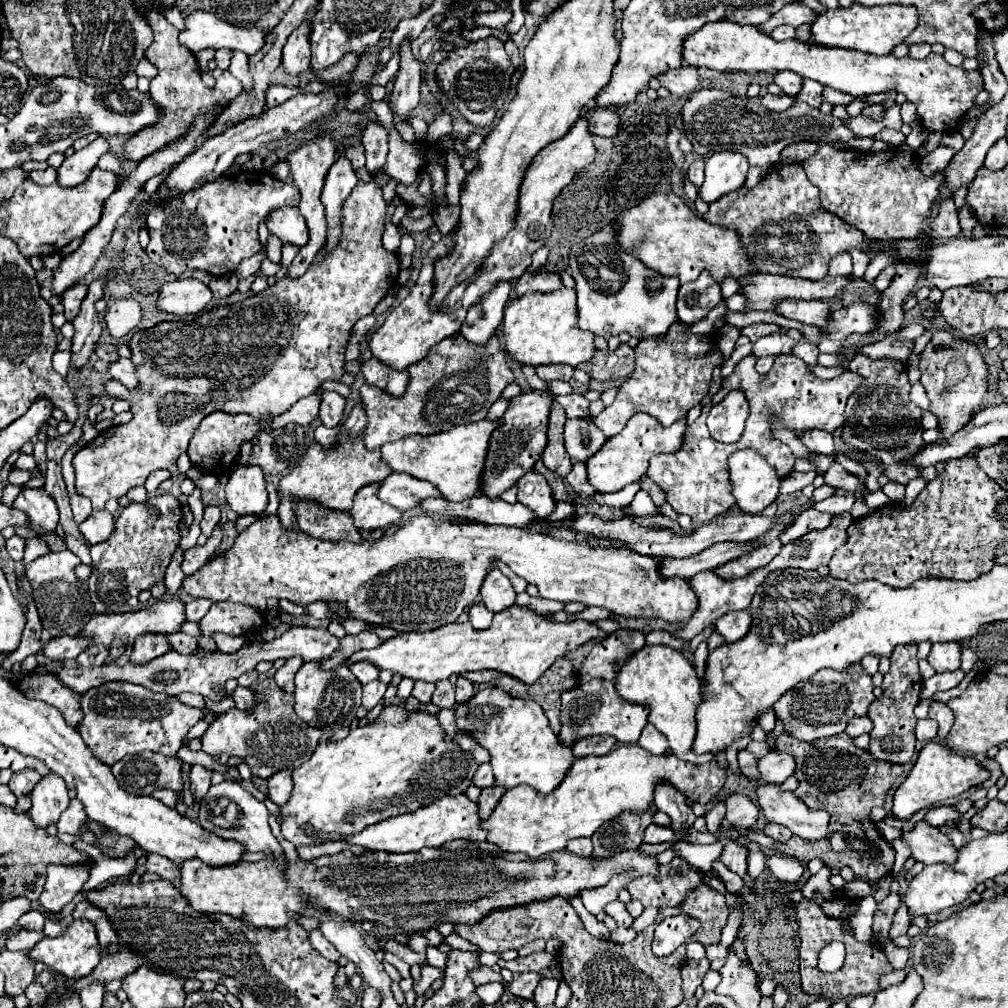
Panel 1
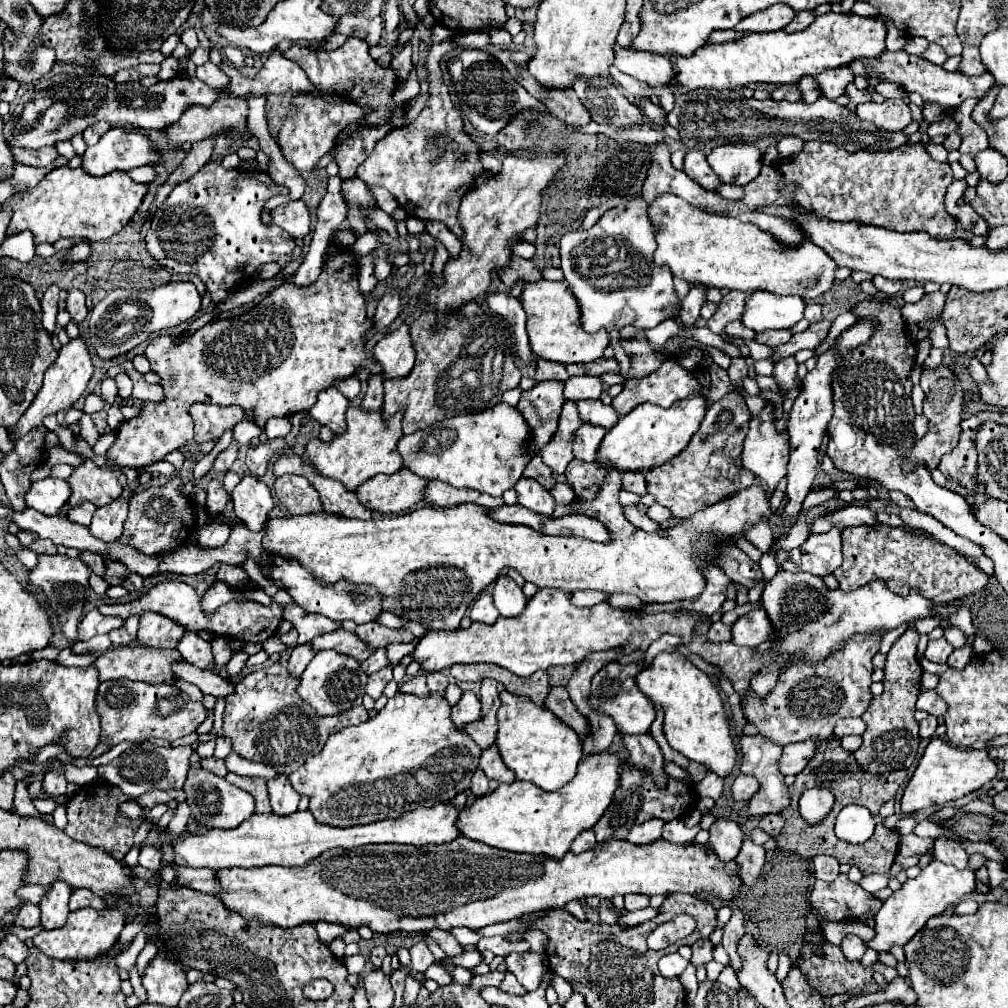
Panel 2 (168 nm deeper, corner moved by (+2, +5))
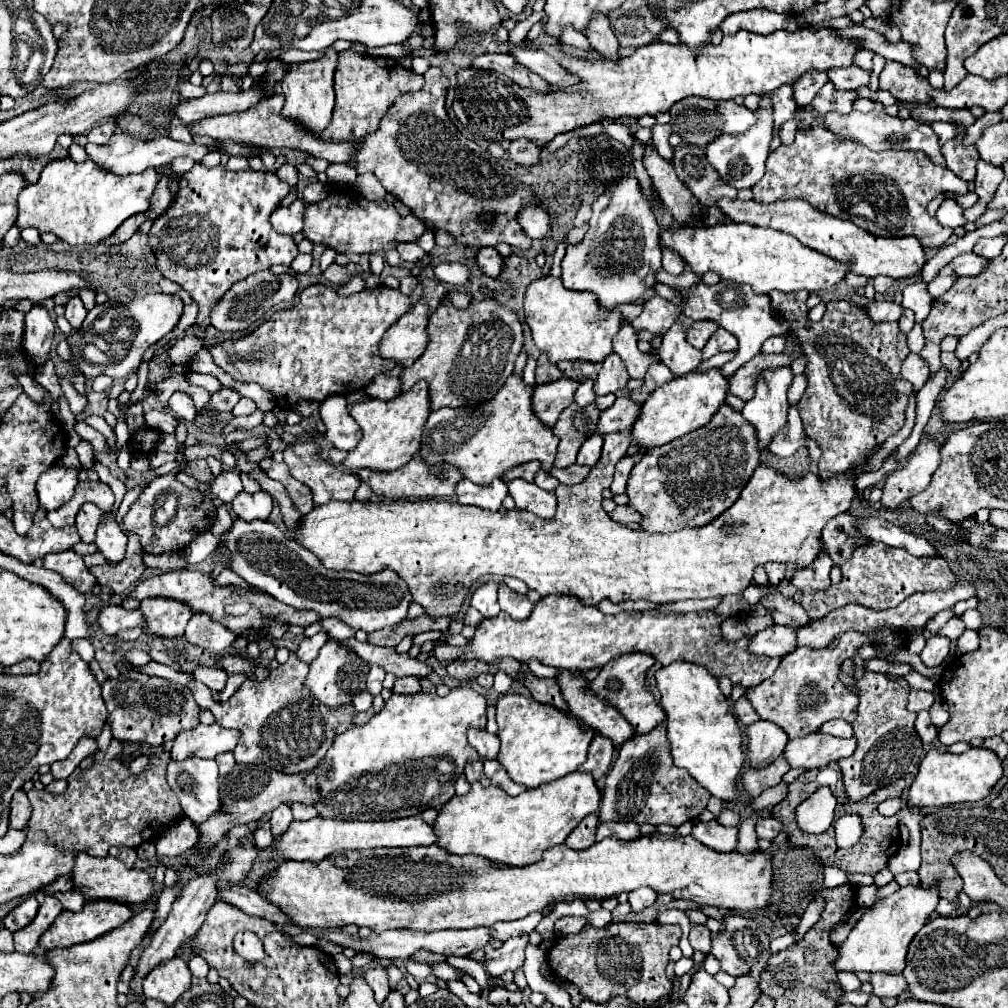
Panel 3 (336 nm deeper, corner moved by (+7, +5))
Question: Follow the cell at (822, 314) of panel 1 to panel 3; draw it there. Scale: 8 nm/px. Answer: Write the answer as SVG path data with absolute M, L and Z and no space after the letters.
M719 280L713 286L705 286L703 282L699 282L699 286L691 286L687 290L677 290L677 292L683 296L681 308L689 320L693 320L693 322L711 320L711 322L719 324L721 328L729 330L739 340L739 350L735 354L735 358L721 368L725 376L733 376L745 362L749 362L761 350L763 340L767 340L769 336L779 336L779 334L787 332L787 324L779 322L779 318L773 316L769 296L755 294L745 284Z

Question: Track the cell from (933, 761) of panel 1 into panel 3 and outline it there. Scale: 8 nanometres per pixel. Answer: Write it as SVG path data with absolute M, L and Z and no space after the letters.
M969 748L963 754L929 750L923 758L915 782L909 788L907 806L951 806L959 802L977 802L987 798L993 786L1003 776L1003 766L997 754L985 748Z

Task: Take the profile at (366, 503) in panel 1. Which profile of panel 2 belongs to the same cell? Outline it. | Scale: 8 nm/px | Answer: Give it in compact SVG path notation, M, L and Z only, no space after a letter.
M400 468L394 474L378 474L362 482L356 490L360 504L382 514L400 514L410 510L422 500L424 478L418 478L408 468Z

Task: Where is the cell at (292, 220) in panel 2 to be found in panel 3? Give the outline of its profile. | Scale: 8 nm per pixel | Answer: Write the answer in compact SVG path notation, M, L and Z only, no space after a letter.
M297 198L291 206L277 208L271 214L271 224L277 232L293 236L293 234L301 232L301 228L303 228L303 212L305 212L305 202L301 198Z

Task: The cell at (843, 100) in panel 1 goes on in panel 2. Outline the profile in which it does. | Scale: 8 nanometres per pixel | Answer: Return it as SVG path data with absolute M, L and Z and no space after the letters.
M852 82L850 86L846 86L844 94L846 94L846 96L848 96L848 100L850 100L850 102L854 102L854 104L870 102L870 100L872 100L872 98L870 98L870 94L868 94L868 90L858 90L858 88L854 86L854 82Z

